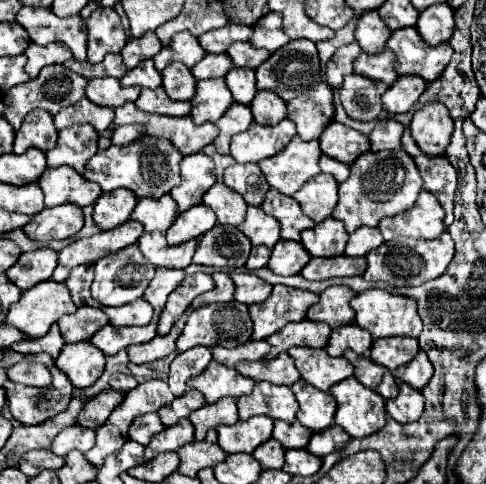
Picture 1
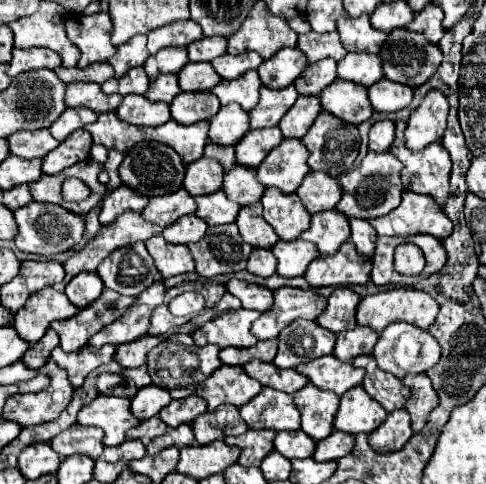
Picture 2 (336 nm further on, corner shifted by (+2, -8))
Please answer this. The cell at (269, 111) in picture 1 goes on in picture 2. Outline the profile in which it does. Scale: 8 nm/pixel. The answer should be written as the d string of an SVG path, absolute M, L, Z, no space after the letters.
M261 86L259 92L259 102L257 106L249 112L251 118L251 128L269 128L277 126L283 114L295 104L297 100L297 90L293 86L281 88L281 90L271 90Z

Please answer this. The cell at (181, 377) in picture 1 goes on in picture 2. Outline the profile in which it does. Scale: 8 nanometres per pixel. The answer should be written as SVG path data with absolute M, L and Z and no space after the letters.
M171 334L149 352L147 372L153 380L153 384L159 384L161 388L169 390L169 394L173 398L187 398L187 396L195 394L197 384L201 384L207 376L211 376L223 364L217 354L219 354L219 348L215 348L213 344L203 346L203 348L195 348L191 336Z

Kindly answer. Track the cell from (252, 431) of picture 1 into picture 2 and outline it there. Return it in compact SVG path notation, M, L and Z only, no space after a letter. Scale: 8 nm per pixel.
M247 430L241 436L227 436L229 446L241 448L241 466L261 466L261 460L275 448L275 430Z

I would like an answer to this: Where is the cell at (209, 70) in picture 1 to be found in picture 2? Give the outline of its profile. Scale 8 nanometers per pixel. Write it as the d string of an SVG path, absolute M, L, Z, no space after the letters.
M187 62L177 74L177 78L181 90L191 90L191 92L211 90L221 80L209 62Z

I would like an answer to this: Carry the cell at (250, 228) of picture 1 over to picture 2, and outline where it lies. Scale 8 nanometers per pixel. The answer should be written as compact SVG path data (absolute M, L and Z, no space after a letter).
M251 204L243 206L237 214L235 224L239 226L239 232L245 242L257 248L271 248L279 236L271 232L271 226L263 220L263 206L261 204Z

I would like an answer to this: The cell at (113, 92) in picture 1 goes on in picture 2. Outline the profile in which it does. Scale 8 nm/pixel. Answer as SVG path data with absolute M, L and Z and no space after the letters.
M73 82L73 84L67 84L67 92L65 92L67 108L87 106L93 112L115 112L119 102L121 102L119 94L107 96L107 94L101 92L99 84L93 84L93 82Z

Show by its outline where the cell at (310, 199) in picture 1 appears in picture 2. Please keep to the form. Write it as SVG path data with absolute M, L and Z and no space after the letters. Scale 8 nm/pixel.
M309 172L299 184L299 198L303 200L309 214L317 214L323 210L333 210L341 200L341 186L335 178L323 172Z

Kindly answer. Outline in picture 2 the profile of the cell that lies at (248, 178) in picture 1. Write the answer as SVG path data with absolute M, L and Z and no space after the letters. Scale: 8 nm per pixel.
M235 166L225 174L223 192L227 194L229 200L233 200L241 206L247 206L247 204L253 204L253 202L261 200L263 192L265 192L265 186L259 184L255 168Z

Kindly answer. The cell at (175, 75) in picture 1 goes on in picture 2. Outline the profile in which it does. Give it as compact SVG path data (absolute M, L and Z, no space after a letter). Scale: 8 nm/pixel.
M163 74L163 76L157 76L149 84L145 98L153 100L153 102L167 102L169 104L179 92L181 90L179 90L179 84L177 84L177 74Z

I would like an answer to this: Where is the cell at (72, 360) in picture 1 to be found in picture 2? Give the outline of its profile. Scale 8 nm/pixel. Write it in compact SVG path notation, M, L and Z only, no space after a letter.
M87 344L75 352L65 352L61 346L57 346L51 352L51 360L55 360L55 364L59 368L67 370L71 384L75 388L79 388L85 382L89 372L93 372L101 364L107 364L113 358L113 352L115 352L115 346L111 346L111 344L107 344L103 348L91 348Z

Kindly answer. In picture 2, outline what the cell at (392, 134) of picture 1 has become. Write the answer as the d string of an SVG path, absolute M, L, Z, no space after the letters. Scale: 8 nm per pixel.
M381 120L375 122L369 130L369 148L373 152L387 152L395 138L395 122L393 120Z

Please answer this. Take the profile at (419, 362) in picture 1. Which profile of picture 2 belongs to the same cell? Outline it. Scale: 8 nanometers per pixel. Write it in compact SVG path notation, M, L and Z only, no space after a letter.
M415 374L415 376L405 376L403 384L411 388L411 398L405 404L405 410L411 416L413 432L421 432L421 428L427 424L431 410L437 406L437 394L431 386L431 380L425 374Z

